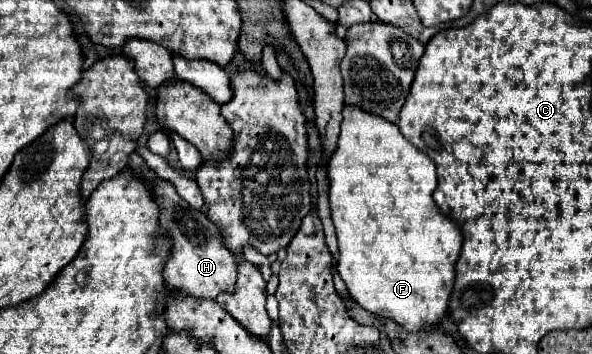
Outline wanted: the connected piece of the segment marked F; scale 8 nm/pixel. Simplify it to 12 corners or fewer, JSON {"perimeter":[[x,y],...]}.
{"perimeter":[[343,108],[329,160],[349,296],[441,324],[463,234],[435,164]]}

